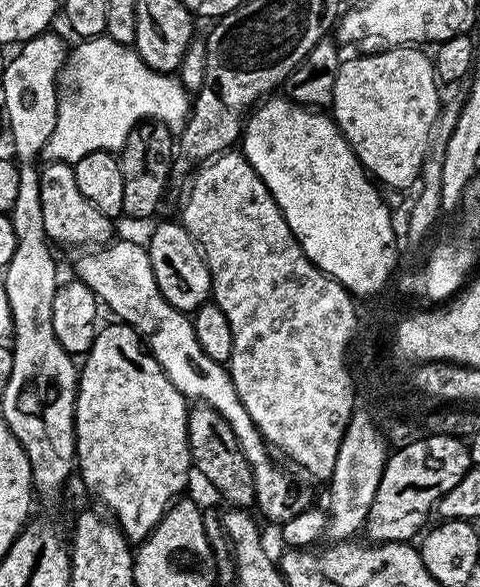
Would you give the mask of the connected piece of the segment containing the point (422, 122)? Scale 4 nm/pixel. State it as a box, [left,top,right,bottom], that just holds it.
[330,45,443,190]

